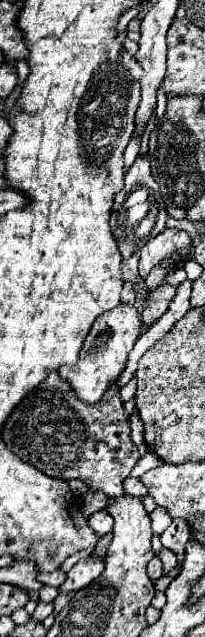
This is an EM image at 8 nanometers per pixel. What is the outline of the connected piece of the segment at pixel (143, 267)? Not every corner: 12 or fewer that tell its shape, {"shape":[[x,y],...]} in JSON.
{"shape":[[165,228],[139,250],[139,274],[173,252],[187,254],[189,234]]}

